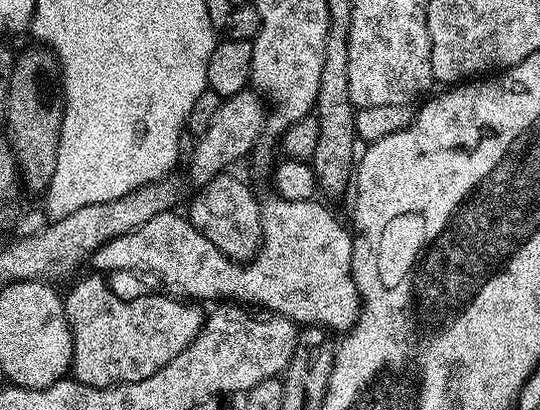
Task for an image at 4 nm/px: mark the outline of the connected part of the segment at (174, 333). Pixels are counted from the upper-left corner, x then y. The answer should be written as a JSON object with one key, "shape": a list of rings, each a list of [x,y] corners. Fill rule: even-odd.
{"shape":[[[91,275],[78,281],[68,296],[66,292],[63,297],[72,331],[70,372],[78,382],[95,388],[142,382],[142,378],[158,374],[170,358],[178,358],[200,333],[206,312],[200,309],[203,307],[199,303],[184,298],[171,300],[168,296],[136,296],[133,300],[123,300],[108,289],[103,275]]]}

